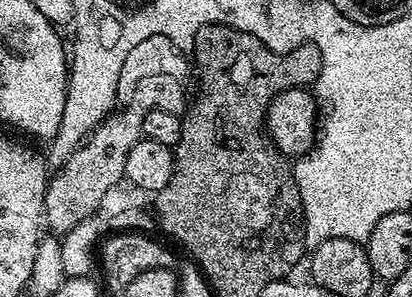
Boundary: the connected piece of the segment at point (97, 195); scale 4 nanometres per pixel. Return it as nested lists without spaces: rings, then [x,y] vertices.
[[[154,35],[141,41],[141,45],[133,45],[133,49],[129,49],[129,57],[125,57],[125,65],[121,65],[115,110],[76,147],[74,153],[58,168],[59,172],[50,176],[43,202],[46,230],[48,227],[51,231],[66,233],[72,231],[76,223],[84,223],[86,219],[92,218],[96,214],[95,210],[102,205],[107,191],[119,182],[124,182],[125,157],[129,157],[129,149],[133,149],[133,145],[137,145],[143,138],[145,113],[153,109],[165,109],[169,113],[182,116],[192,102],[196,83],[197,75],[193,70],[192,60],[184,52],[178,51],[164,35]]]

